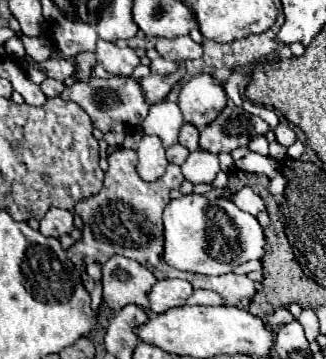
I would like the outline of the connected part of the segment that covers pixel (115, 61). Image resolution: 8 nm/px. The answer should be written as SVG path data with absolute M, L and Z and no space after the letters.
M105 40L97 42L95 56L99 66L117 76L131 76L135 66L139 66L139 56L133 48L119 48L117 44Z

